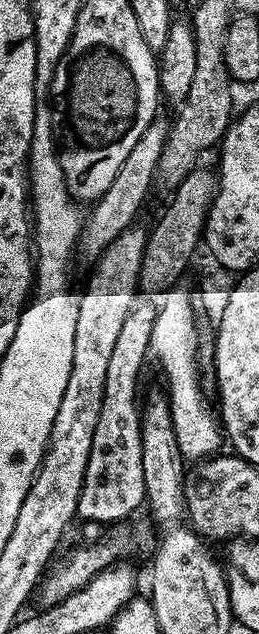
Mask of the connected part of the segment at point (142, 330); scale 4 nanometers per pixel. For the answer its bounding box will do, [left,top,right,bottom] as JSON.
[76,292,161,524]

